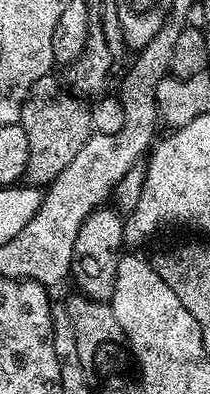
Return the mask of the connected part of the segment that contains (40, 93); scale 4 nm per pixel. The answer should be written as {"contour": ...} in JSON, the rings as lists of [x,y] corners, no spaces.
{"contour":[[[55,75],[37,79],[23,101],[19,116],[19,124],[29,137],[29,163],[25,177],[39,187],[50,185],[57,175],[61,175],[61,171],[73,163],[73,155],[77,155],[77,151],[81,151],[81,147],[93,137],[90,108],[74,92],[64,88],[61,81],[60,85]]]}

